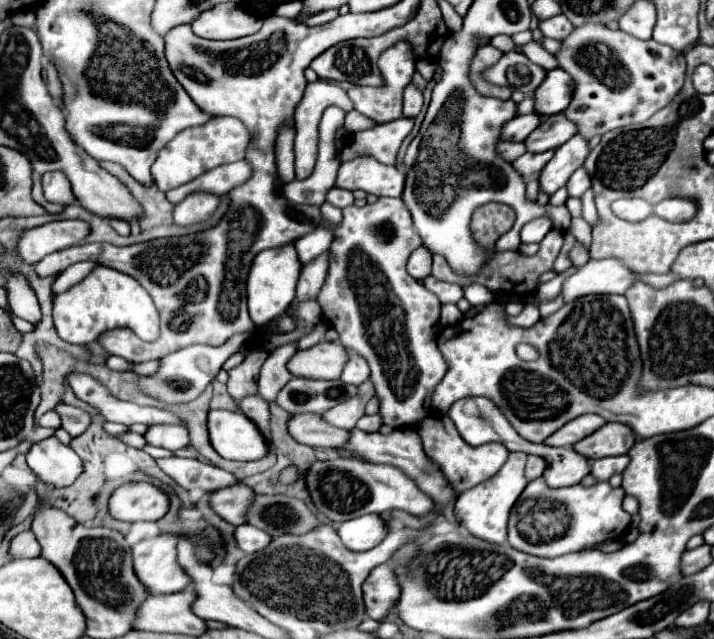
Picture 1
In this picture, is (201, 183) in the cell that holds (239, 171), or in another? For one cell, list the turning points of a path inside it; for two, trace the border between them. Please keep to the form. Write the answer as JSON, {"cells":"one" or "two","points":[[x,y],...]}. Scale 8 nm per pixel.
{"cells":"one","points":[[222,184]]}

